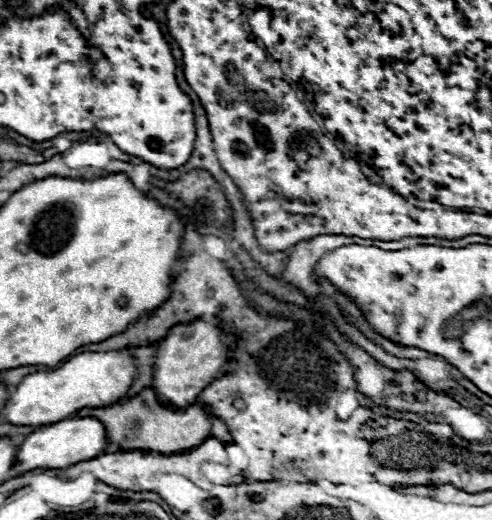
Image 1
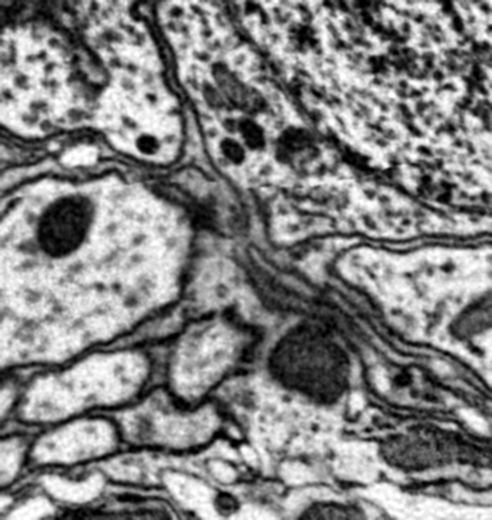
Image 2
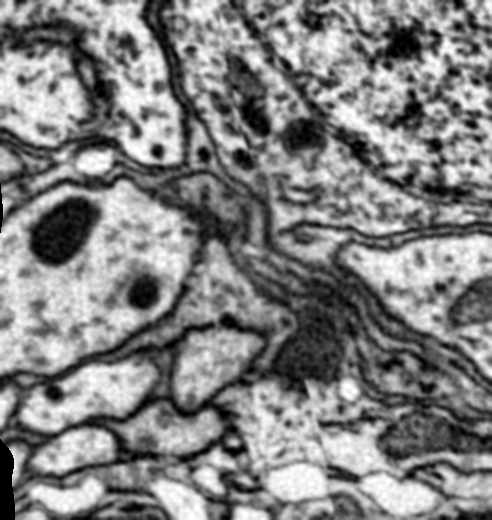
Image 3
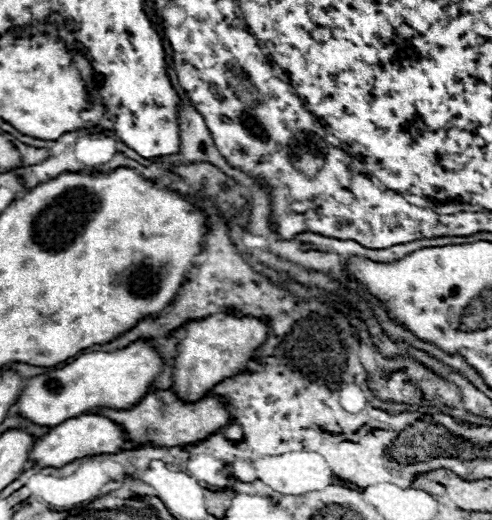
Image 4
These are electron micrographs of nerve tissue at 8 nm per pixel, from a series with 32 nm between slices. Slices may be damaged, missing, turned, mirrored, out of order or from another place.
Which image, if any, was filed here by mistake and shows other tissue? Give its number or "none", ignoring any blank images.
none

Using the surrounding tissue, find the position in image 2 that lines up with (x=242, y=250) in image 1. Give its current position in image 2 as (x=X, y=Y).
(x=250, y=249)

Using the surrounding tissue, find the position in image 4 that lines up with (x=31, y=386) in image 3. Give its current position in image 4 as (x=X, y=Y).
(x=29, y=376)

